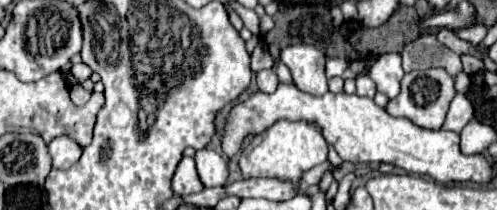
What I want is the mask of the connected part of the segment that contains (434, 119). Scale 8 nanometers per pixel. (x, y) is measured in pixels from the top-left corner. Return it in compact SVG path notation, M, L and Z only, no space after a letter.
M428 68L428 70L414 70L408 72L402 80L402 90L400 94L390 100L386 104L386 112L392 116L402 116L412 120L416 126L420 128L428 128L428 130L440 130L444 120L446 120L446 112L450 106L450 100L454 98L456 90L454 90L454 80L452 76L442 70L442 68Z

